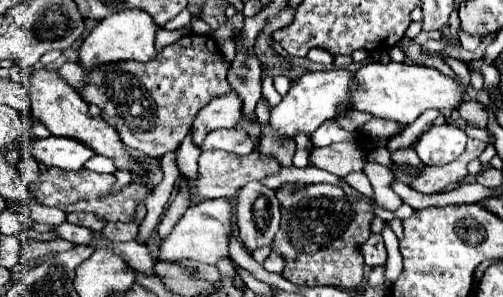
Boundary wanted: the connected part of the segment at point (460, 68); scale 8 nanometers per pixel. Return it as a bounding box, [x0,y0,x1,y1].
[445,57,469,91]

